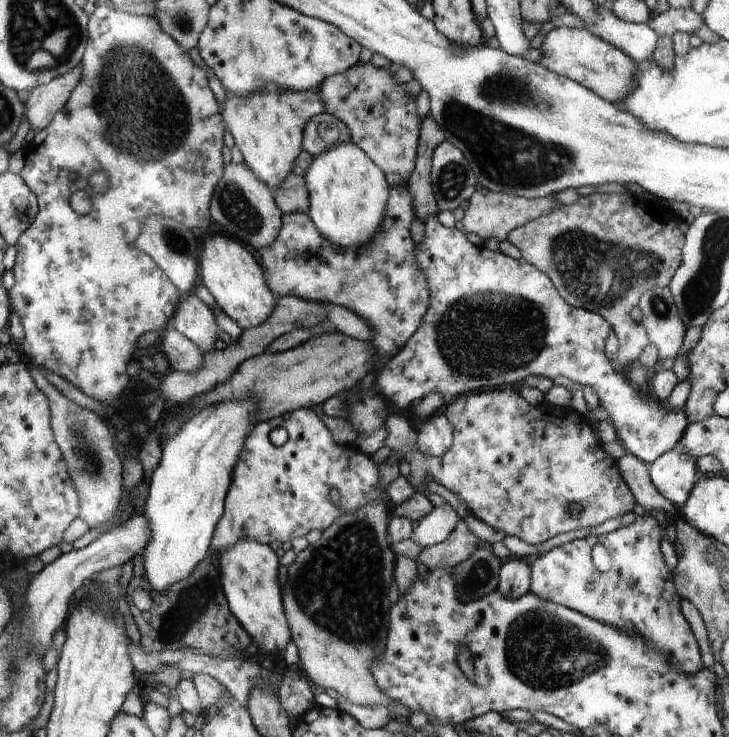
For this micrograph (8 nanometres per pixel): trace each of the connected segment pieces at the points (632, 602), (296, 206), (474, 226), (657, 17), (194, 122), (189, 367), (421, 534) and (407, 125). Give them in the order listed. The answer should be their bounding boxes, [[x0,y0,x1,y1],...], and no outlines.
[[531,514,700,674],[273,172,309,214],[459,188,559,243],[646,8,703,36],[11,2,224,404],[162,326,204,372],[411,503,461,548],[316,60,422,180]]

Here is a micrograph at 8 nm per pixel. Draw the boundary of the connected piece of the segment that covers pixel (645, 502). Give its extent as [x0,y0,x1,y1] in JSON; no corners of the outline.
[618,452,679,522]

